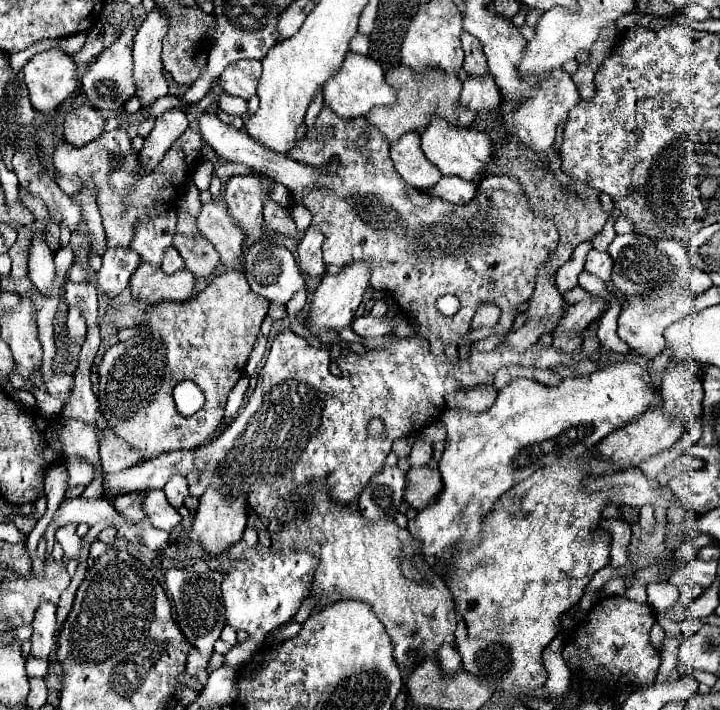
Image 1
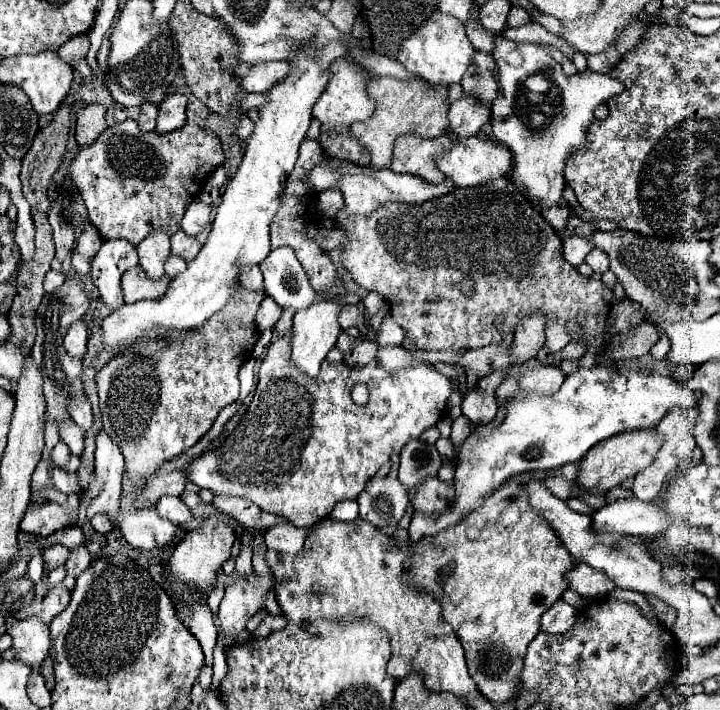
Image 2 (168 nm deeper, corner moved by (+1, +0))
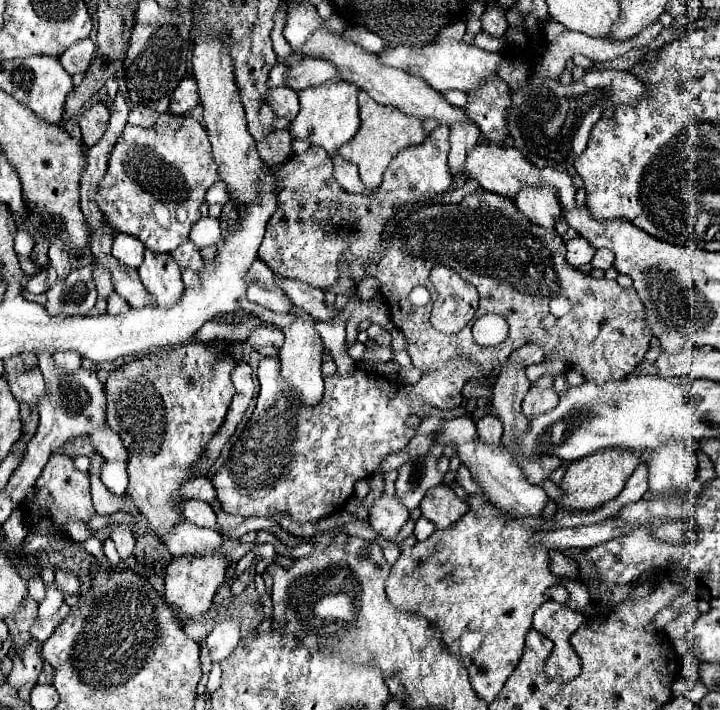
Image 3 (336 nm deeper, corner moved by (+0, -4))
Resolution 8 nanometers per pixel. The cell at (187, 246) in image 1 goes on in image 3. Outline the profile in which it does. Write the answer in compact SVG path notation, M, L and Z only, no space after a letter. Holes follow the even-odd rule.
M192 241L182 243L182 245L172 253L172 257L176 259L176 263L178 263L180 267L188 267L188 269L192 269L192 271L200 271L200 269L204 267L204 261L202 261L202 257L200 257L200 251L198 251L198 247L196 247Z

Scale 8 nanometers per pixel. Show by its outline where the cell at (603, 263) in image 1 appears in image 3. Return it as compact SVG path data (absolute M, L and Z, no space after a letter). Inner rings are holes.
M598 249L596 255L594 255L594 259L592 259L592 267L604 269L604 271L610 269L612 263L614 263L614 253L608 251L608 249Z

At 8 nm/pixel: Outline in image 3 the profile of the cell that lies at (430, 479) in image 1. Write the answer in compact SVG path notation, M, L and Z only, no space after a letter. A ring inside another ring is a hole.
M436 485L434 489L428 489L424 501L420 503L420 509L428 521L432 521L438 529L444 529L466 515L468 503L464 499L458 499L448 485Z

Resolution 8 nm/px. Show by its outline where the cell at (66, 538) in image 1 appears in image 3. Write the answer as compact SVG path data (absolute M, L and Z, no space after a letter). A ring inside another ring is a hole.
M56 571L56 585L62 589L64 597L78 593L80 581L72 571Z

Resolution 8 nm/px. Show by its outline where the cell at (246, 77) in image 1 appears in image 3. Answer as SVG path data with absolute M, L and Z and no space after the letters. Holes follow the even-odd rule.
M306 57L300 63L290 65L288 71L288 87L294 91L302 91L312 85L322 85L326 81L342 81L340 71L332 61L318 59L318 57Z

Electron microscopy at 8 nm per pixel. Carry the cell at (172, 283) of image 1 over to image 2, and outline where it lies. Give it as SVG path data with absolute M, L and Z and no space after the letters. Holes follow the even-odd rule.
M139 265L133 267L133 269L125 271L121 277L125 303L137 303L143 299L159 299L167 291L169 281L171 279L167 275L163 275L159 281L151 281Z

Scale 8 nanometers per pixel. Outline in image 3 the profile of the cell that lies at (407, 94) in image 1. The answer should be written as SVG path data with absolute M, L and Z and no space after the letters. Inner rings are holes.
M362 89L358 93L358 105L360 105L360 129L358 129L356 137L352 137L352 141L344 143L338 149L338 155L344 161L354 163L358 167L360 179L364 181L364 185L368 189L376 189L382 183L382 173L386 171L392 157L404 147L420 145L428 135L422 131L422 121L420 119L400 113L396 107L386 107L386 105L376 103Z

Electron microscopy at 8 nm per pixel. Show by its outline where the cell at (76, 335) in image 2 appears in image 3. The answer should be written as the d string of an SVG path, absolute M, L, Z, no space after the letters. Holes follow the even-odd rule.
M60 351L60 353L54 353L54 363L58 369L70 375L80 367L80 355L76 351Z

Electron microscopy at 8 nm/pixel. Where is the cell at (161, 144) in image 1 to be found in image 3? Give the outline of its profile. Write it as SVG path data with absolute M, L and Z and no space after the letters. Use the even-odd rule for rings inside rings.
M186 77L180 81L180 85L176 87L176 91L172 93L170 99L170 113L172 115L184 115L188 113L192 107L198 105L198 89L196 89L196 79L194 77Z

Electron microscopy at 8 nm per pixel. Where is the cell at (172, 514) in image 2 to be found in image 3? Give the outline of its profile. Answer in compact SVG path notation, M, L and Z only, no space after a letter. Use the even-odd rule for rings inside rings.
M184 501L182 513L184 513L186 521L190 521L198 527L216 527L216 513L204 501Z

